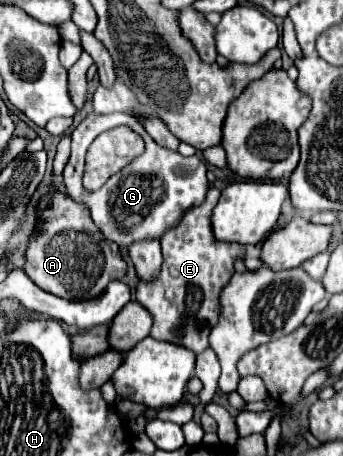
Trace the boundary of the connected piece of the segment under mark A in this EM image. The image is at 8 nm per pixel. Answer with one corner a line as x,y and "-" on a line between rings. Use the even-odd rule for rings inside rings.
52,189
46,193
40,201
40,219
46,221
42,225
42,235
34,241
28,243
28,253
26,253
26,275
44,291
58,295
62,299
70,301
86,301
104,291
110,281
120,281
124,279
128,265
120,255
120,247
108,239
100,239
100,229
94,225
90,211
82,207
80,203
72,201
66,193
60,193

